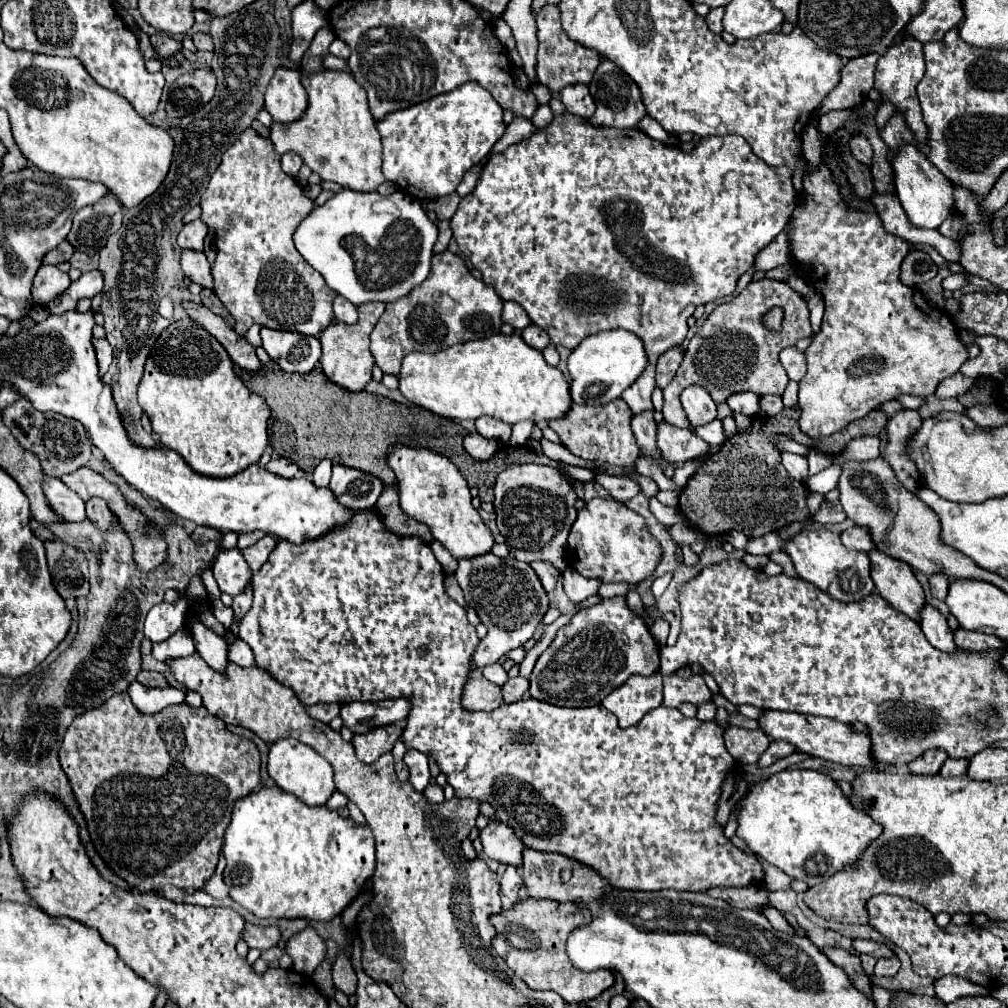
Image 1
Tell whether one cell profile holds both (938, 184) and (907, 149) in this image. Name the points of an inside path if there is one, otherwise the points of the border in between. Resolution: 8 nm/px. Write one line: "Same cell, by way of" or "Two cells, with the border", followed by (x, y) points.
Same cell, by way of (935, 187), (913, 174)

